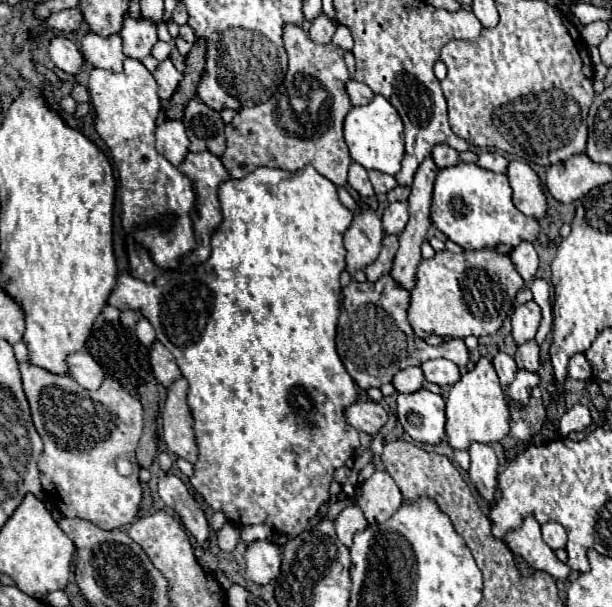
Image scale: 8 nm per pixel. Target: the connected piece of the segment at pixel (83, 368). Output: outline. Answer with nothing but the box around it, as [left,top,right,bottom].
[67,353,105,391]

